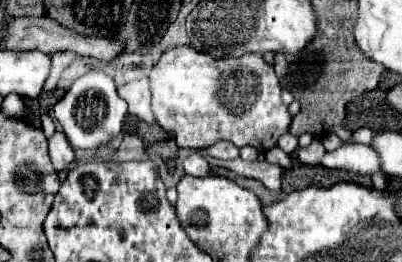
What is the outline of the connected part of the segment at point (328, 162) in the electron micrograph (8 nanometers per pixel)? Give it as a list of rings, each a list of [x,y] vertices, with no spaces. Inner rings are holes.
[[[341,145],[335,151],[327,151],[323,159],[319,161],[321,167],[325,169],[345,169],[353,173],[377,173],[381,171],[379,167],[379,157],[369,145]]]

